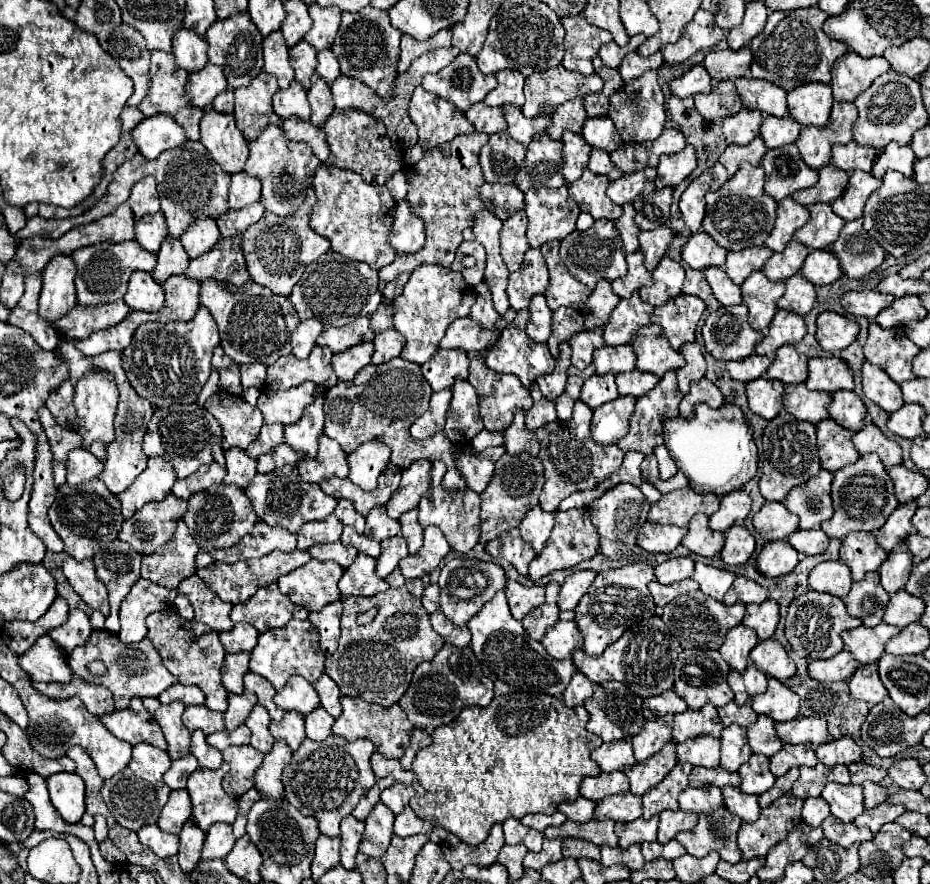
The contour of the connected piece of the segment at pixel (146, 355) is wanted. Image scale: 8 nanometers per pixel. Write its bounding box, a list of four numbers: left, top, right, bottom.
[123,307,219,407]

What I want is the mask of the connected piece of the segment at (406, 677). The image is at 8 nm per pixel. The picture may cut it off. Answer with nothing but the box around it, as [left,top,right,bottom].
[325,569,443,707]

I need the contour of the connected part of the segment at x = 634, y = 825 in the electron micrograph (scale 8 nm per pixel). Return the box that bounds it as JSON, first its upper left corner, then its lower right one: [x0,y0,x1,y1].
[615,817,659,849]

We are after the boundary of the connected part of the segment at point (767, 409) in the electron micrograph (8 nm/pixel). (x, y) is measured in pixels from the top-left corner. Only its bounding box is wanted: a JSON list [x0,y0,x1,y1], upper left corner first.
[747,377,785,421]

